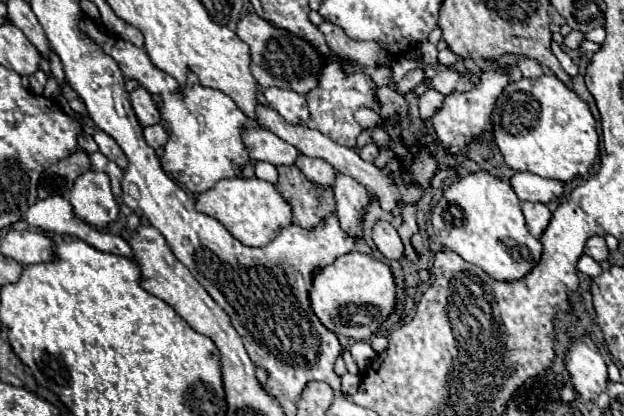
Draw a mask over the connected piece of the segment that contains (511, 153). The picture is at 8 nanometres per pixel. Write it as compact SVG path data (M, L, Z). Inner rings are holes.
M542 75L536 79L520 79L518 83L510 83L496 101L496 109L492 115L492 129L496 145L504 157L504 163L510 169L522 173L534 173L544 179L572 181L578 175L586 175L598 155L596 121L588 105L554 75Z

